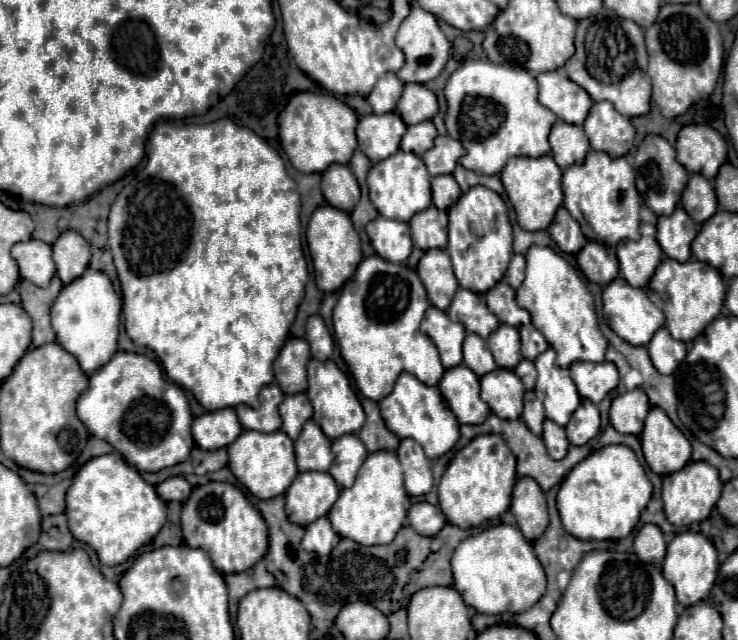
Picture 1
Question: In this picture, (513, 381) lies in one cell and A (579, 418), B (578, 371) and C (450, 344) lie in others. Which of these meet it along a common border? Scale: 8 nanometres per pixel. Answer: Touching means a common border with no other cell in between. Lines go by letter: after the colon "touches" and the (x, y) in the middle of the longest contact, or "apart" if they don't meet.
A: apart
B: apart
C: apart

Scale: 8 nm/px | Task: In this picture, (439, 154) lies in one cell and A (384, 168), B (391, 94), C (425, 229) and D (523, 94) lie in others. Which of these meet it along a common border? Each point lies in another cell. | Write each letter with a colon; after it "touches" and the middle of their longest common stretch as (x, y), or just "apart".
A: touches (425, 166)
B: apart
C: apart
D: touches (458, 143)

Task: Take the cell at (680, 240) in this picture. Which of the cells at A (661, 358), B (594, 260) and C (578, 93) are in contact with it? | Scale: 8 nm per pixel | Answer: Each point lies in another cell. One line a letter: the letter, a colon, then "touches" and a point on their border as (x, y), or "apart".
A: apart
B: apart
C: apart

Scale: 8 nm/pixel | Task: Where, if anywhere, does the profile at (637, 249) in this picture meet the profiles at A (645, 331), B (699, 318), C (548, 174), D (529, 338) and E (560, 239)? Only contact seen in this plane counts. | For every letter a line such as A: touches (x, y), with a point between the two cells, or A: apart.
A: touches (629, 283)
B: touches (653, 272)
C: apart
D: apart
E: apart

